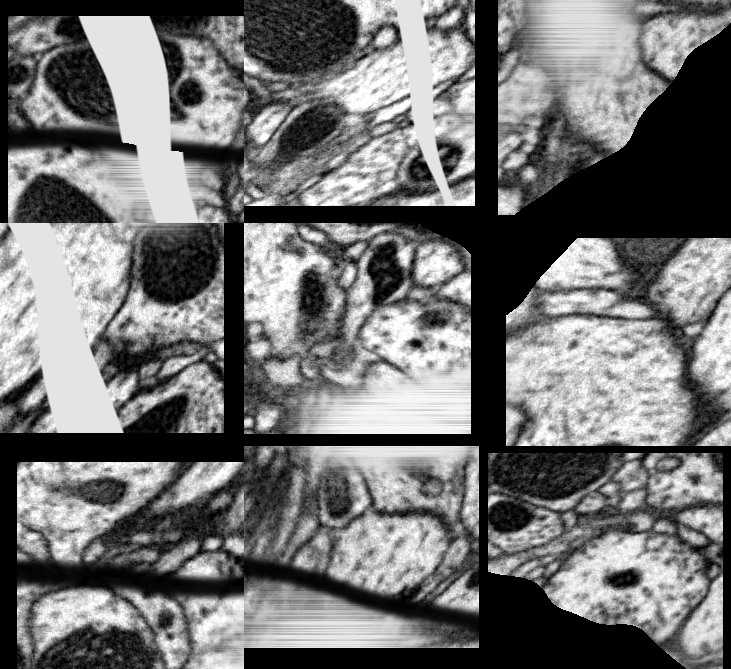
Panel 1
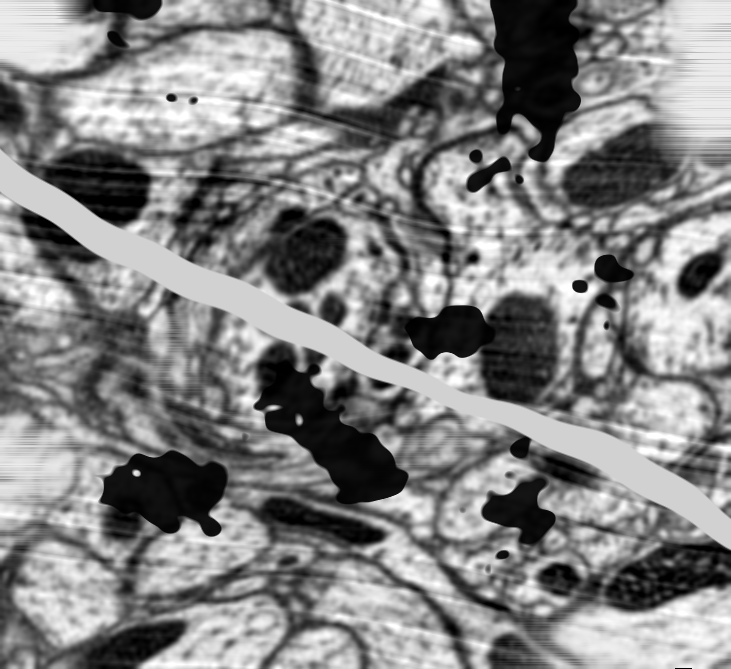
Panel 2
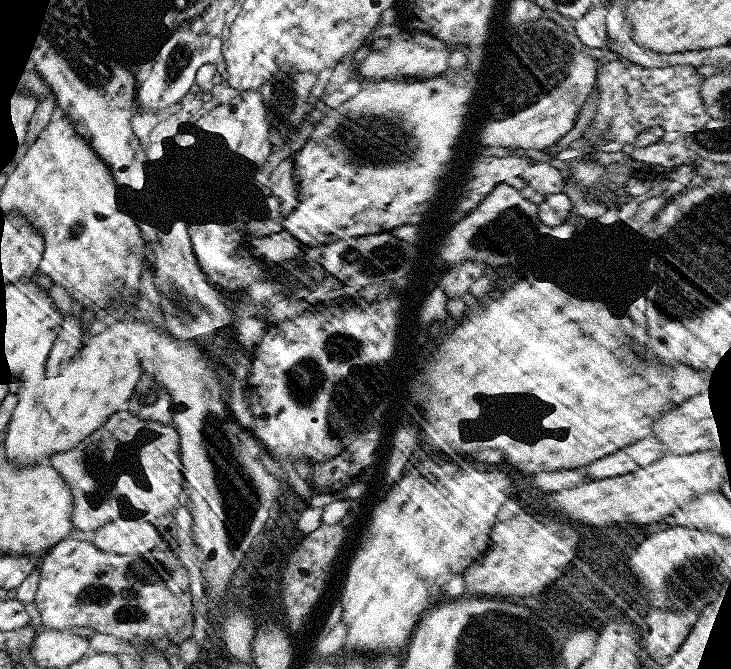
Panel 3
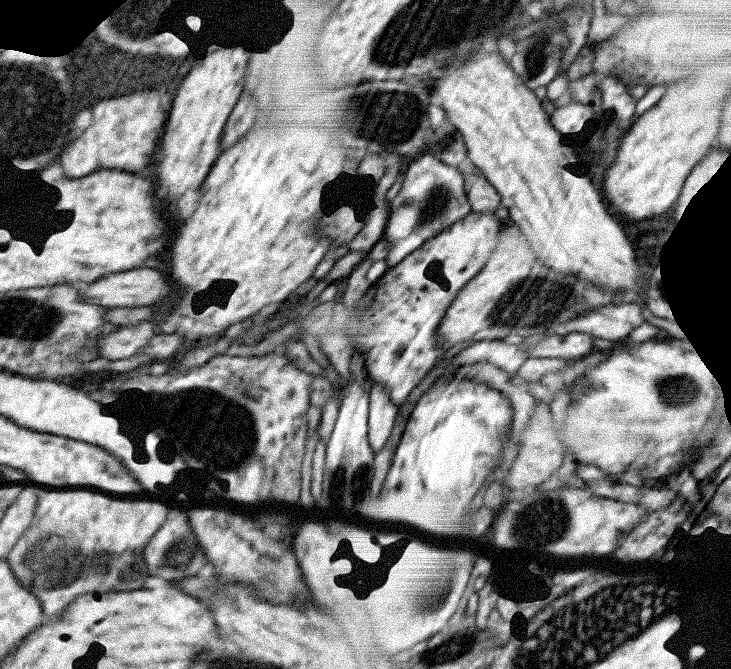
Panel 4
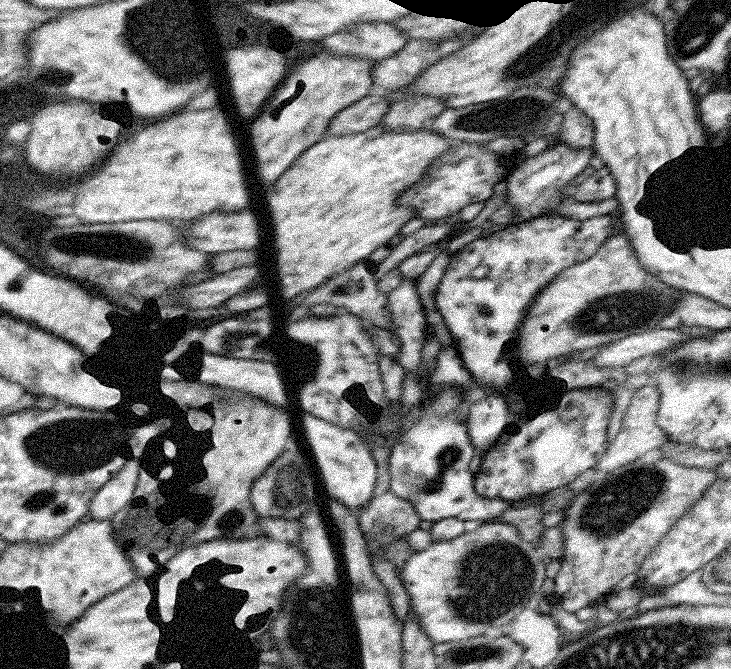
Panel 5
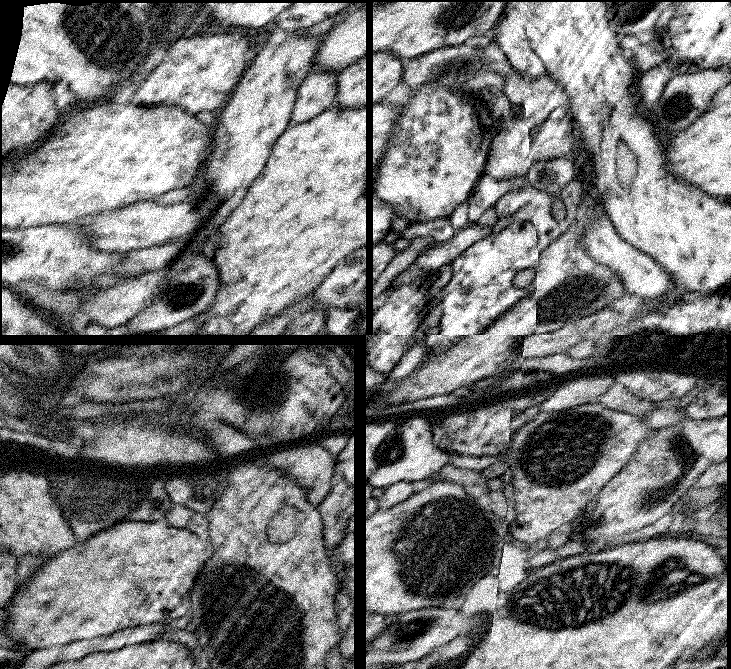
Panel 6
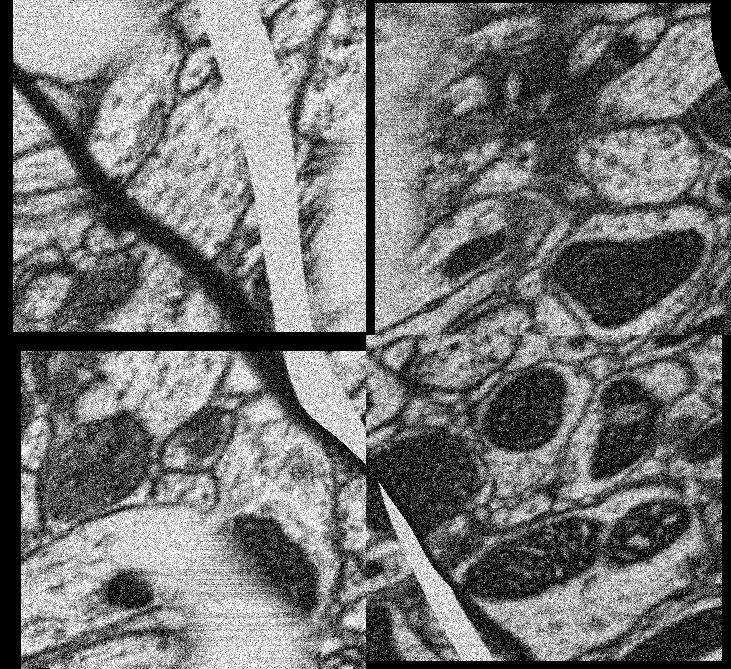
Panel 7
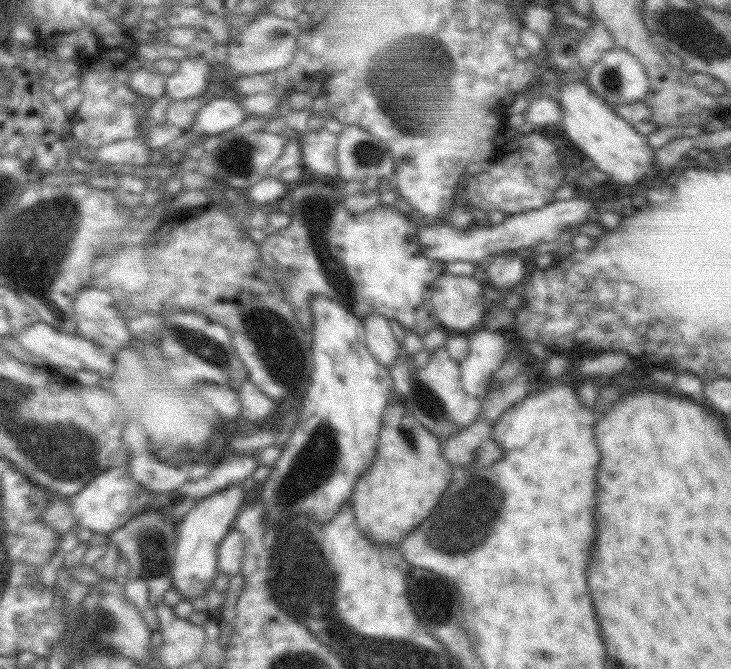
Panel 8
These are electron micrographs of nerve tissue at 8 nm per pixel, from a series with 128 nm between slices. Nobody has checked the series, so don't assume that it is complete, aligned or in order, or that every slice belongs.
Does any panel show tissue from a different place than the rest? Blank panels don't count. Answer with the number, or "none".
8

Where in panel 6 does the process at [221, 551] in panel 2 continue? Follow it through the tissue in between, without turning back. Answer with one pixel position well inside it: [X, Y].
[142, 571]

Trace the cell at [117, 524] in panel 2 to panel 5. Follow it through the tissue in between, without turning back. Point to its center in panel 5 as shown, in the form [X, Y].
[227, 445]

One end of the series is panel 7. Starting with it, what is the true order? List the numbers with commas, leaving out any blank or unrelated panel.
7, 6, 5, 4, 3, 2, 1

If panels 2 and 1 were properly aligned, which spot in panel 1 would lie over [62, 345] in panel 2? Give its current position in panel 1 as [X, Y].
[285, 305]

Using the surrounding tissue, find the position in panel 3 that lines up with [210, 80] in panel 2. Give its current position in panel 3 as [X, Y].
[438, 514]

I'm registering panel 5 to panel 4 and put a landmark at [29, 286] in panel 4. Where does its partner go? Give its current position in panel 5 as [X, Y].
[166, 221]

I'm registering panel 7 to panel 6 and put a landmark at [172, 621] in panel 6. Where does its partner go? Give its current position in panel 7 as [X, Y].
[168, 602]

